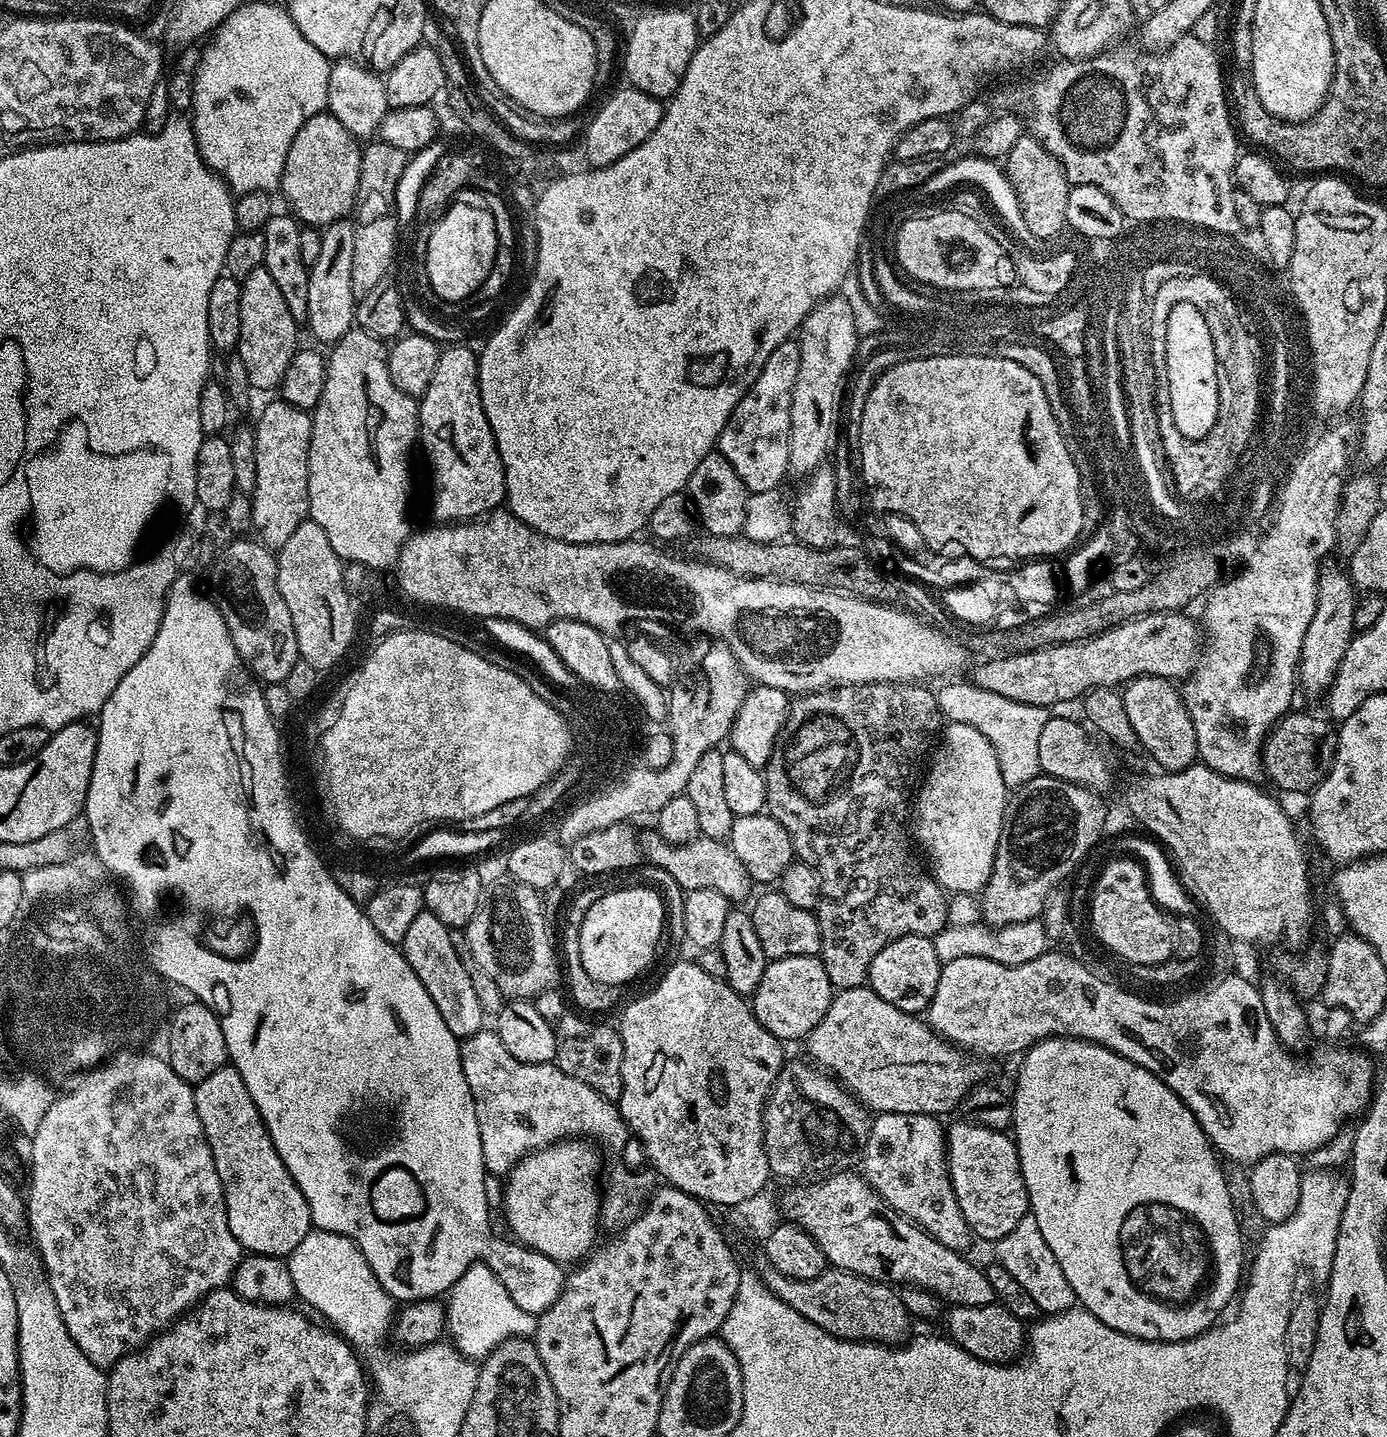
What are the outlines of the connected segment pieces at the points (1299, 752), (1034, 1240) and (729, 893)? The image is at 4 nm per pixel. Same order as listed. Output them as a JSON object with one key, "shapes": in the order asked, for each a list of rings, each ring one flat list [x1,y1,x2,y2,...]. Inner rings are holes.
{"shapes":[[[1289,711,1283,716,1266,741,1266,776,1273,780,1284,792,1311,793,1317,784,1321,784,1332,769,1336,753,1336,733,1331,719,1323,715,1311,716,1308,712]],[[1031,1212,1024,1215,1022,1221,1018,1222,1018,1225,1014,1226,1009,1234,995,1241,994,1248,996,1248,997,1263,1001,1264,1011,1277,1026,1290,1026,1294,1034,1300,1041,1313,1048,1316,1056,1315,1068,1312,1077,1305,1078,1301,1073,1287,1067,1281,1066,1274,1062,1273,1062,1266,1058,1265,1054,1252,1042,1238,1042,1230,1039,1229,1037,1219]],[[701,835,694,842,667,844,666,847,660,848,660,852,656,852,655,867,659,871,664,871,680,888,687,889,691,884,692,888,718,890,718,894,725,896,729,902,744,899,747,901,753,895,752,875,746,870,746,866,742,866,742,858,738,858,738,854,734,854,731,843,722,840],[688,880,692,880,692,882,688,884]]]}

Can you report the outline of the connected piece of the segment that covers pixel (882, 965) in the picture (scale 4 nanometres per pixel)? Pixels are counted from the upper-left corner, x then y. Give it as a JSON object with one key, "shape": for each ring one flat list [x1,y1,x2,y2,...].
{"shape":[[903,936,890,942,870,962,866,981,867,987,873,988,886,1002,898,1006,898,1010,920,1014,927,1010,934,994,938,990,938,978,942,961,936,953,936,945,926,936]]}

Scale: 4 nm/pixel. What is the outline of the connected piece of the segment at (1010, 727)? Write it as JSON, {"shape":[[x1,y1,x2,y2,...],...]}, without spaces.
{"shape":[[971,682,954,685,952,692,941,691,938,699,941,713,951,723,974,726,974,730,978,730,978,734,985,736,990,746,994,746,1005,788,1015,790,1041,775,1038,738,1042,734,1042,726,1046,726,1048,721,1049,709,1014,702,1010,698,1002,698,1002,694,990,694,990,690,982,690]]}

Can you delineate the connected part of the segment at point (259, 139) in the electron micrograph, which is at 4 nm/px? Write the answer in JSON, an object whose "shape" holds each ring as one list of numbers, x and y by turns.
{"shape":[[241,3,240,7,234,10,234,14,229,16,211,37,212,45,202,52,200,63,197,65,192,78,192,89,194,98,190,109,190,123,192,131,196,134,196,145,200,151,200,156,204,160,207,168,212,169,233,193,243,194,246,192,266,192,271,193,279,189,282,170,286,166,286,154,290,150,290,142,294,142,294,134,302,128,306,121,314,118,314,114,325,111,328,106,328,69,330,67,329,57,324,56,298,30,298,26,292,21,291,11,287,7,279,8,276,4,248,4]]}

